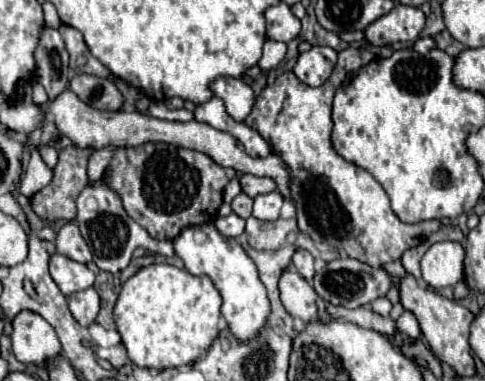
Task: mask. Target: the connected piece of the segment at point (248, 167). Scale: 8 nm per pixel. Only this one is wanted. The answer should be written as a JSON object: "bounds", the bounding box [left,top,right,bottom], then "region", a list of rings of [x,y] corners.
{"bounds":[49,90,291,202],"region":[[[65,90],[63,94],[59,94],[51,106],[49,106],[57,128],[67,134],[79,148],[93,148],[93,150],[101,150],[103,146],[117,146],[117,148],[135,148],[135,146],[143,146],[145,142],[165,142],[165,144],[173,144],[179,148],[189,148],[189,150],[197,150],[207,154],[211,160],[215,160],[219,166],[223,168],[233,168],[241,174],[253,174],[253,176],[265,176],[271,178],[277,184],[277,190],[283,194],[285,200],[291,202],[291,172],[287,170],[287,164],[277,156],[277,154],[269,154],[267,158],[251,158],[243,146],[239,146],[239,140],[233,138],[227,132],[215,130],[207,124],[201,124],[197,120],[191,122],[167,122],[167,120],[159,120],[147,114],[139,114],[139,112],[105,112],[105,110],[95,110],[91,106],[87,106],[85,102],[81,102],[71,90]]]}

